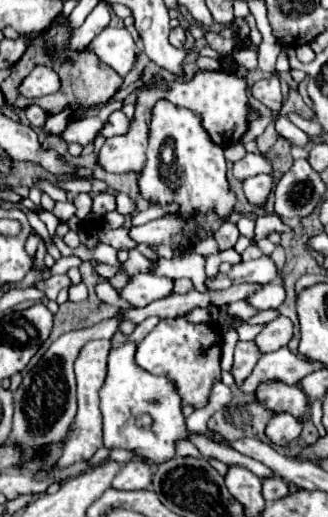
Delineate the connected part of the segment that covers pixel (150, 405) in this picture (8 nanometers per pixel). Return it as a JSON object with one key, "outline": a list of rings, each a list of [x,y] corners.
{"outline":[[[128,341],[128,343],[122,343],[120,347],[114,347],[108,357],[108,377],[100,389],[100,411],[104,417],[104,447],[128,449],[128,451],[134,451],[136,457],[140,457],[142,461],[160,465],[166,459],[172,459],[176,455],[176,443],[188,439],[190,431],[182,415],[182,397],[176,385],[168,377],[152,375],[144,371],[140,365],[136,365],[134,361],[136,349],[138,349],[138,343]]]}

